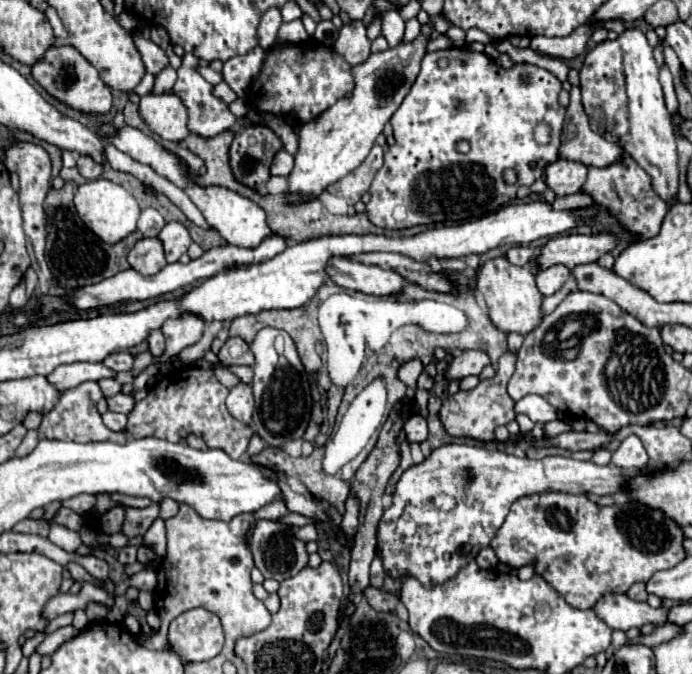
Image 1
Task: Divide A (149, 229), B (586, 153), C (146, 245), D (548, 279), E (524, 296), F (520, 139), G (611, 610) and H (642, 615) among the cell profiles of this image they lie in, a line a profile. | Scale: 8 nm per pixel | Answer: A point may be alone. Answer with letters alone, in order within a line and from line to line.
A
B
C
D
E
F
G H

